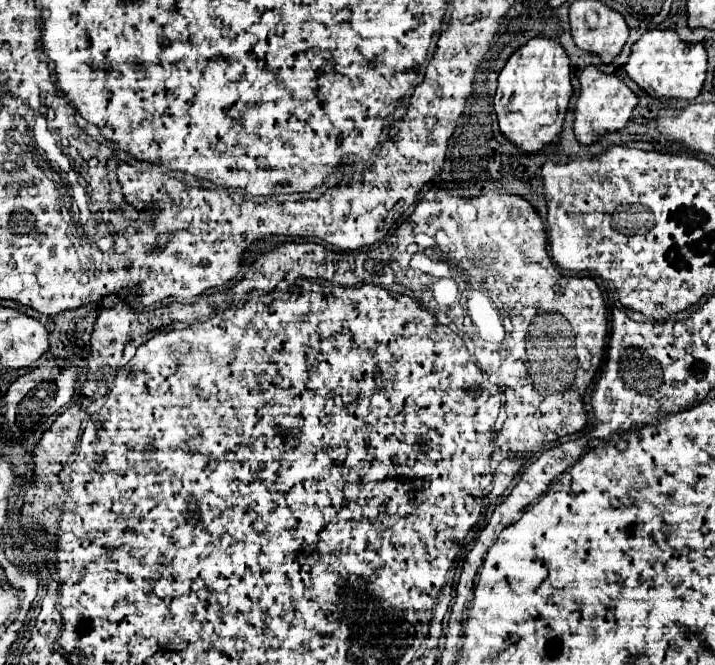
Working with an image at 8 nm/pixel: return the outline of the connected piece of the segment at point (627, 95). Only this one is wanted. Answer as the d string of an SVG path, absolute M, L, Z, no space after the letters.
M595 66L583 70L581 78L581 94L575 106L575 136L583 146L591 146L603 134L619 132L627 126L633 108L637 106L637 96L613 74L603 74Z

